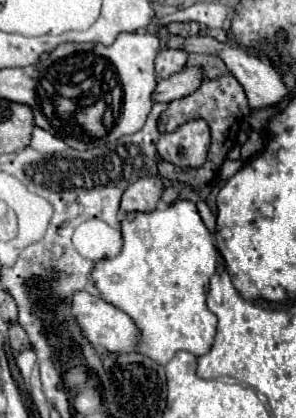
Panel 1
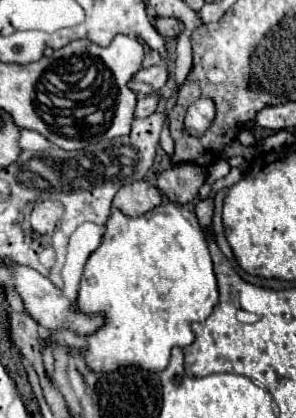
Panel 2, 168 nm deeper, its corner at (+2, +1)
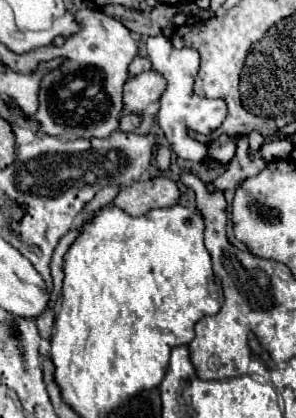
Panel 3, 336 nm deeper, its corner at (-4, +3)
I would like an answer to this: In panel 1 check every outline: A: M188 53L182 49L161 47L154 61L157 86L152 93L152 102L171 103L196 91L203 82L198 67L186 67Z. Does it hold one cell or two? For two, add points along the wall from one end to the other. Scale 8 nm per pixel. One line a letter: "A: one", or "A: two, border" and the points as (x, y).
A: two, border (184, 68), (179, 72), (158, 80)

